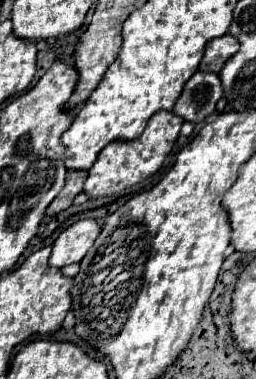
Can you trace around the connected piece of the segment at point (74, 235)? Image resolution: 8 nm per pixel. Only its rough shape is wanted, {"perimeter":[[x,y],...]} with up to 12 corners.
{"perimeter":[[78,220],[52,244],[50,266],[80,262],[102,226]]}

